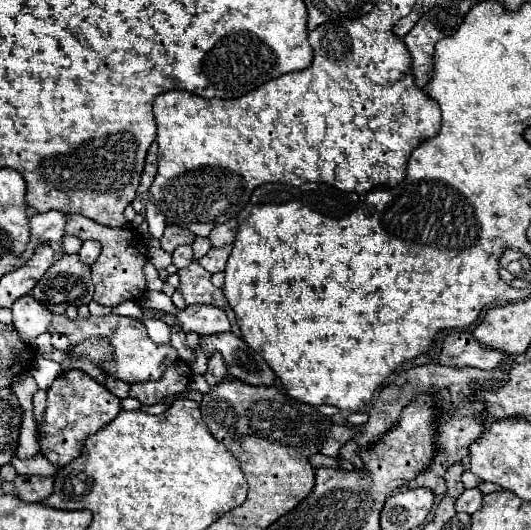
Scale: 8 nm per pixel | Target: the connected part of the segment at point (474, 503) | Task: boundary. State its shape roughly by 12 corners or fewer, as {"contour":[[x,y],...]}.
{"contour":[[478,488],[464,490],[456,500],[456,512],[474,514],[482,506]]}

